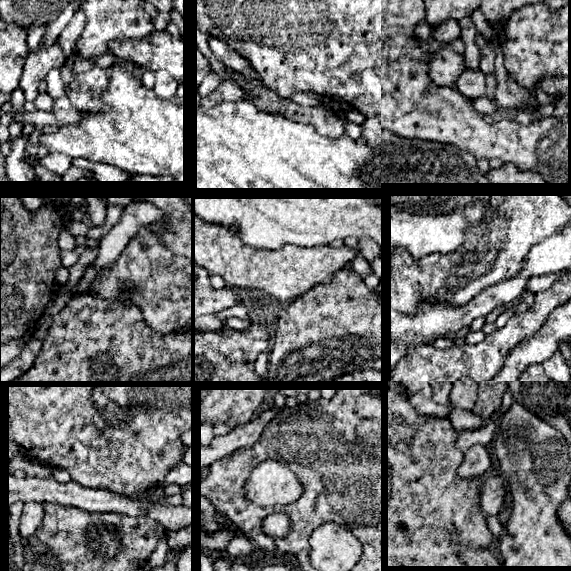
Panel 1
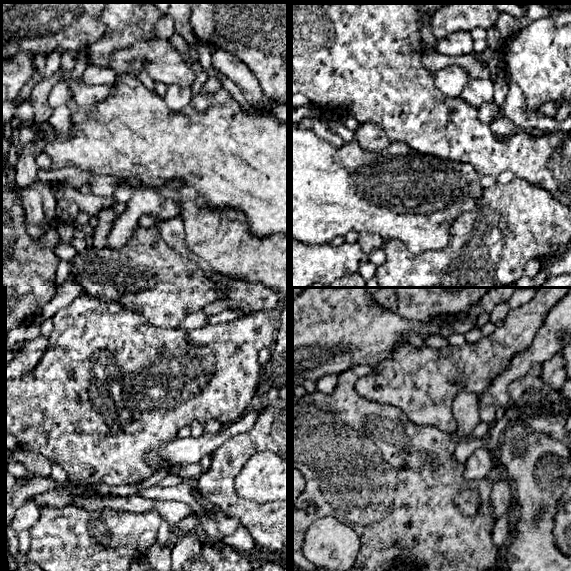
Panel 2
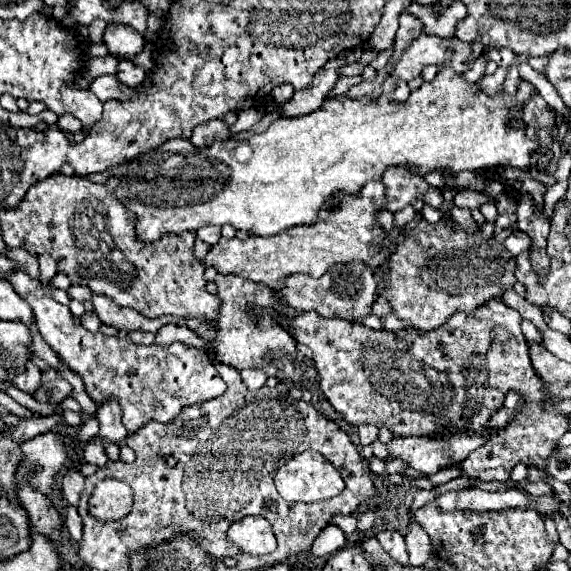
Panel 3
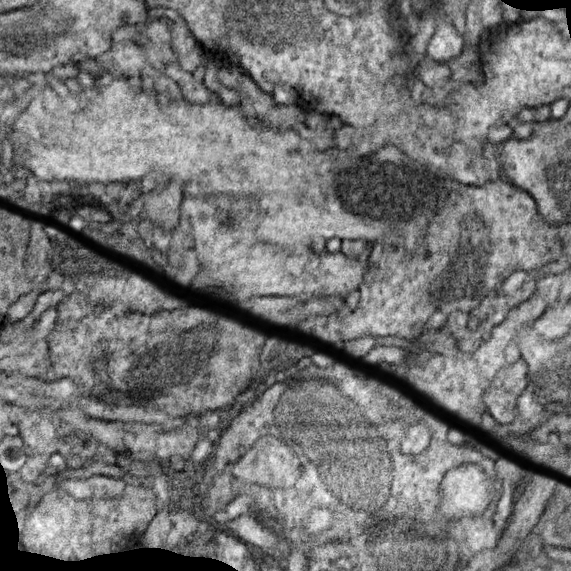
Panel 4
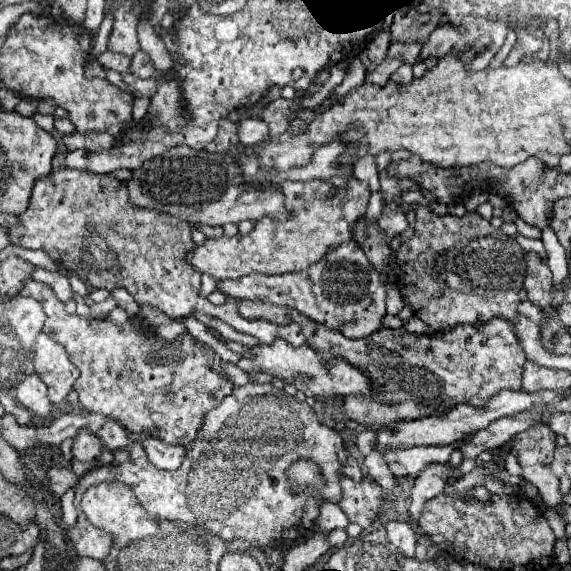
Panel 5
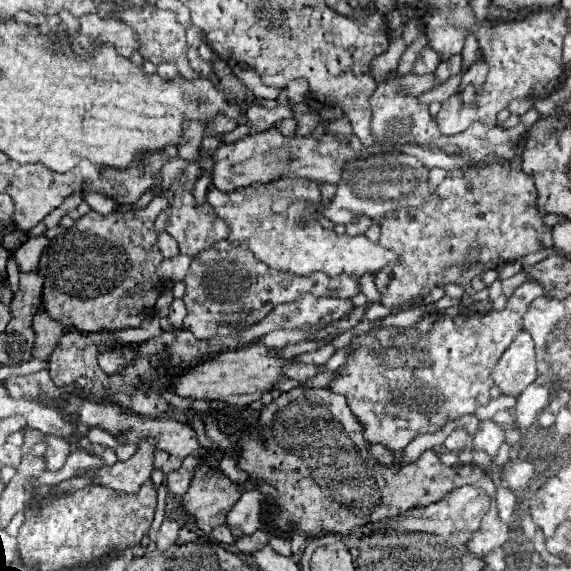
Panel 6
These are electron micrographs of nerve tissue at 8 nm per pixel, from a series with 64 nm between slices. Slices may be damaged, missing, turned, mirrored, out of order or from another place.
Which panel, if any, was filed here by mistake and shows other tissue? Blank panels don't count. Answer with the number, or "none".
none

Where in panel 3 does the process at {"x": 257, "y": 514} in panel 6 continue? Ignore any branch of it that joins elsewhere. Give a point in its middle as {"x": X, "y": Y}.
{"x": 348, "y": 524}

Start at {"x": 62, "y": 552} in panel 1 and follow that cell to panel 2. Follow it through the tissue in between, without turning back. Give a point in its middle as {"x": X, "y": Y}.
{"x": 95, "y": 546}

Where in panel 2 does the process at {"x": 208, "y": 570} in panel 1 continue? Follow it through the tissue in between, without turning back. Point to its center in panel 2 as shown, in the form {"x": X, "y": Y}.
{"x": 188, "y": 546}

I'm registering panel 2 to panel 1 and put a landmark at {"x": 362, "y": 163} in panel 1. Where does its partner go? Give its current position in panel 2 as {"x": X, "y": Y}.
{"x": 363, "y": 171}

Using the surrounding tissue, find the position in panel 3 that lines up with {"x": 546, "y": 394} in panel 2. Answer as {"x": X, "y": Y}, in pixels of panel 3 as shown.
{"x": 32, "y": 391}

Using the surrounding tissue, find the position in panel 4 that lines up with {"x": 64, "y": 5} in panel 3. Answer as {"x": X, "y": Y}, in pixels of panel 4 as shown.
{"x": 504, "y": 9}

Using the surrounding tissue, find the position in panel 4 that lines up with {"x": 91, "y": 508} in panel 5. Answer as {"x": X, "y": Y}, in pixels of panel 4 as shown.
{"x": 484, "y": 497}

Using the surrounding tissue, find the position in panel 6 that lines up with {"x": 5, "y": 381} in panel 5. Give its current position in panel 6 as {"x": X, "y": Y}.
{"x": 565, "y": 381}

